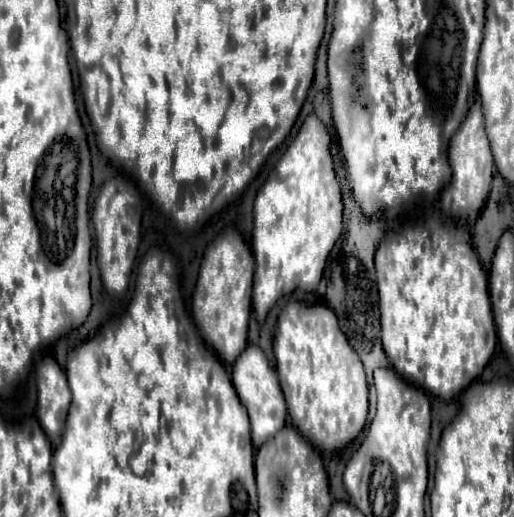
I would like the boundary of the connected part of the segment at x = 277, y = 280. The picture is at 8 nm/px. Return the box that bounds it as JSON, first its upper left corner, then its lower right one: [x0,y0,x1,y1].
[251,114,343,324]

